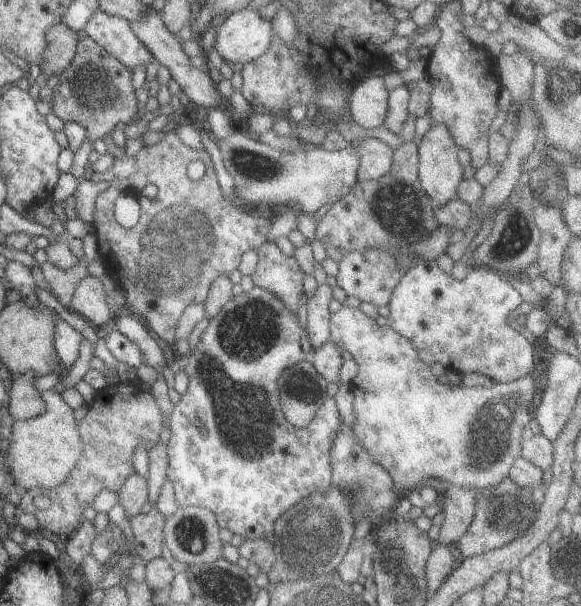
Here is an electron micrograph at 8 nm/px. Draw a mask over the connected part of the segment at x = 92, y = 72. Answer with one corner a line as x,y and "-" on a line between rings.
79,38
69,65
58,75
58,82
51,89
52,96
47,102
51,113
63,122
79,124
92,143
101,140
118,124
125,127
134,124
140,111
130,82
131,72
91,38

